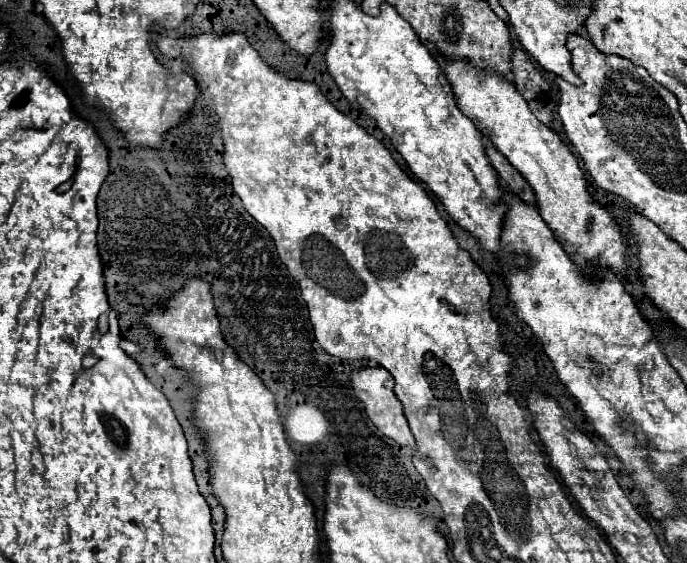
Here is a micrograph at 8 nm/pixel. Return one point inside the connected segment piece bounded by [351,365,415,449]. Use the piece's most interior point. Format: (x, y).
(373, 385)

